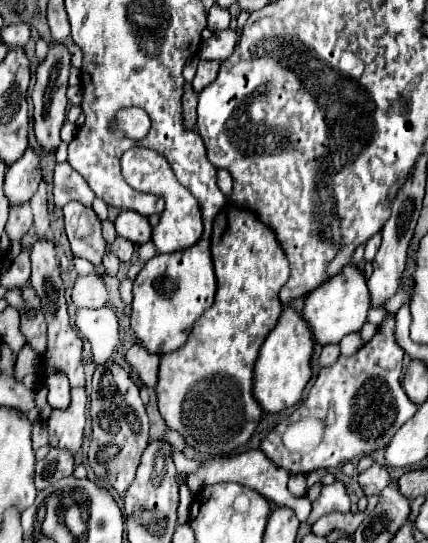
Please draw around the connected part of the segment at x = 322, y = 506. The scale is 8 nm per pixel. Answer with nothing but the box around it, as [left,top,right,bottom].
[307,480,351,526]

